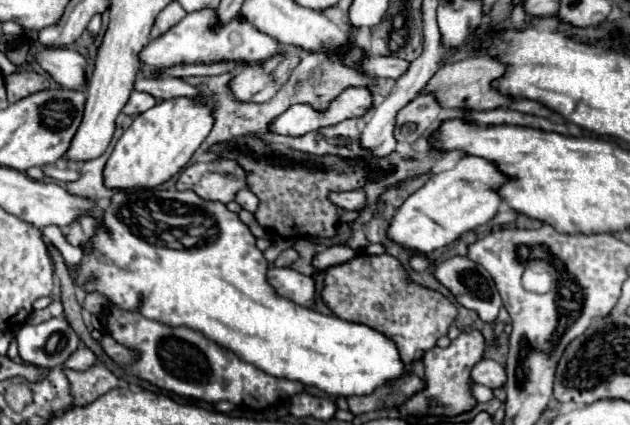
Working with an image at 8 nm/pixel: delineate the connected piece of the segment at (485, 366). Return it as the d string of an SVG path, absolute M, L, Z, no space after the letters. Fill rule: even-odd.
M484 358L472 370L472 380L488 388L506 388L506 368L494 360Z

